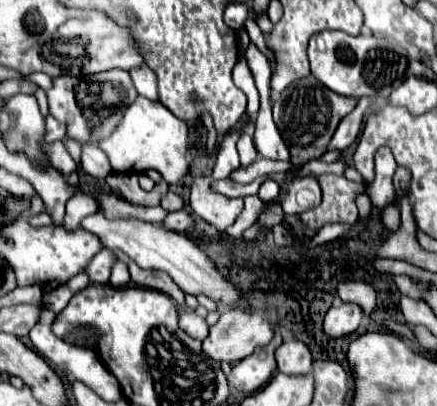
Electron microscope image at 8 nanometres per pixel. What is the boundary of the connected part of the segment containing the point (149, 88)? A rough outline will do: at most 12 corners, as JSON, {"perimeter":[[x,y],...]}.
{"perimeter":[[149,67],[131,69],[139,95],[157,99],[157,79]]}

